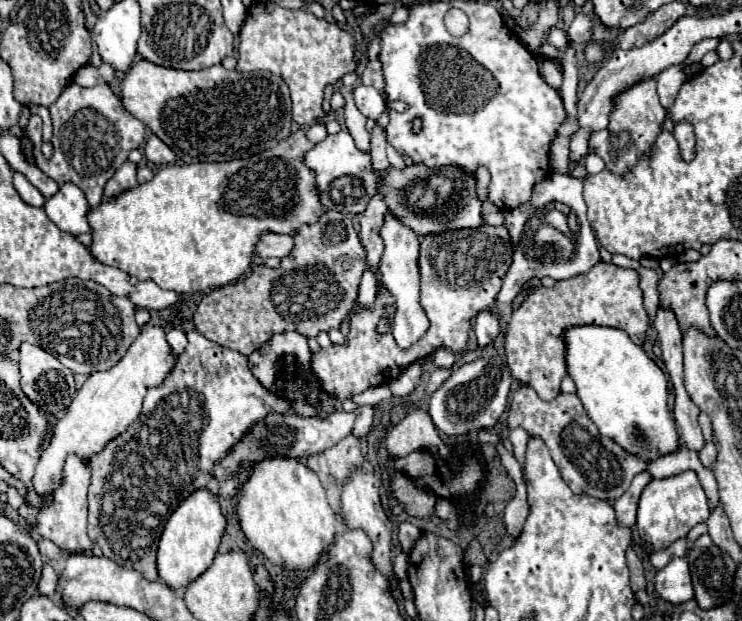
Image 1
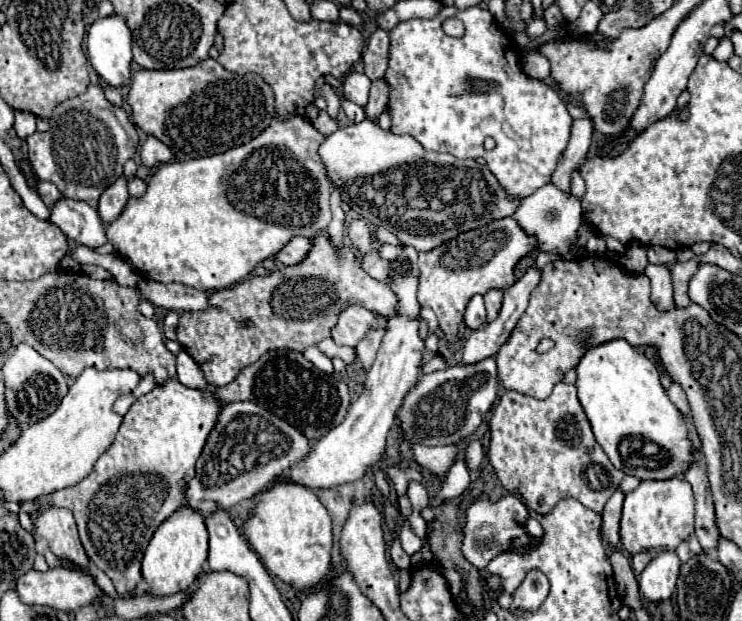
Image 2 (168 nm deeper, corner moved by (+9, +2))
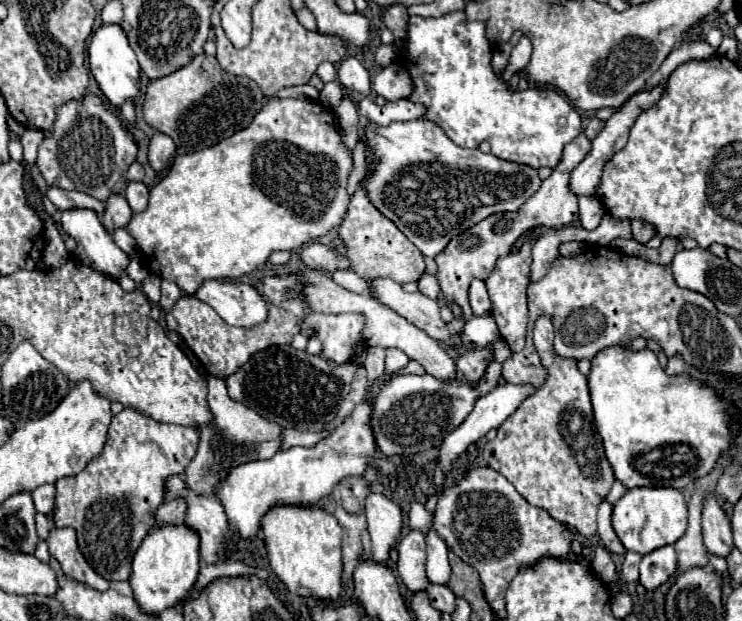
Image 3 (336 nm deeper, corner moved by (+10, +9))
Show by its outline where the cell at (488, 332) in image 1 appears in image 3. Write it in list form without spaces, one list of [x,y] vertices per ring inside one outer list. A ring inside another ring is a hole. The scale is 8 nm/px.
[[[474,279],[470,285],[470,305],[474,315],[488,315],[490,313],[490,297],[482,279]]]

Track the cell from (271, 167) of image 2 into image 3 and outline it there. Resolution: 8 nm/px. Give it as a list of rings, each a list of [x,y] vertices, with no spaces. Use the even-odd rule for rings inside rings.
[[[272,97],[256,113],[256,119],[244,131],[238,131],[236,135],[232,135],[232,139],[224,139],[224,143],[218,143],[216,147],[206,147],[202,151],[176,155],[168,175],[158,185],[152,187],[148,209],[144,213],[134,215],[126,229],[138,241],[142,261],[150,267],[152,273],[160,275],[162,279],[168,279],[168,281],[176,283],[184,293],[194,295],[200,289],[200,285],[208,279],[240,279],[242,275],[254,271],[258,265],[264,265],[274,251],[296,251],[296,249],[304,247],[306,243],[312,243],[312,241],[324,237],[330,229],[338,227],[344,221],[344,215],[346,215],[348,203],[350,203],[346,183],[348,183],[352,167],[354,167],[352,151],[342,143],[342,135],[338,133],[334,113],[328,107],[324,107],[320,101],[308,101],[308,99],[300,101],[300,99]]]

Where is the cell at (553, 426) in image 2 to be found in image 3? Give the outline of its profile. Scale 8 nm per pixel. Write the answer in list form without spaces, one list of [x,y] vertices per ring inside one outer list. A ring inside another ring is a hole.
[[[540,317],[534,325],[534,347],[548,371],[548,379],[498,427],[494,441],[484,445],[482,457],[492,469],[502,473],[530,505],[546,509],[554,519],[574,527],[578,535],[592,537],[596,533],[598,505],[608,495],[614,473],[594,427],[588,377],[578,371],[576,359],[556,355],[552,343],[552,321]]]

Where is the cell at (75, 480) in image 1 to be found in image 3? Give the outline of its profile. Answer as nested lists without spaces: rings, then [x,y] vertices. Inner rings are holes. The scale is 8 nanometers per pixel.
[[[52,529],[46,543],[50,547],[50,555],[60,563],[64,575],[76,579],[78,583],[88,583],[88,587],[96,591],[106,591],[110,587],[110,583],[104,577],[100,577],[78,551],[74,529]]]

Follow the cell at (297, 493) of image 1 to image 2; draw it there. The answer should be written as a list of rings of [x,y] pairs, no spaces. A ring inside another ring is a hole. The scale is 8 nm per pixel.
[[[277,482],[277,486],[257,494],[253,498],[253,510],[243,522],[243,532],[269,574],[281,578],[295,590],[315,586],[331,568],[331,518],[317,494],[307,486]]]

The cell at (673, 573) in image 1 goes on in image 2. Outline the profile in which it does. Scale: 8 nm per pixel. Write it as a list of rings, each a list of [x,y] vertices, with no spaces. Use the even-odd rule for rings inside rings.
[[[659,552],[639,576],[641,594],[651,600],[669,600],[675,594],[675,582],[679,578],[681,560],[673,552]]]

